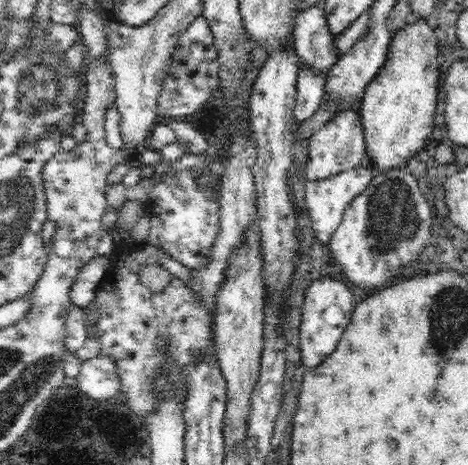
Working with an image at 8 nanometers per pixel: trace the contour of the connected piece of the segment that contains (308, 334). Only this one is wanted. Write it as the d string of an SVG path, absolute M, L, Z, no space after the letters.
M322 276L312 282L306 290L303 302L302 318L299 328L299 345L302 362L310 368L322 364L322 360L334 352L344 328L350 324L350 316L354 312L354 294L342 280L334 280L330 276Z

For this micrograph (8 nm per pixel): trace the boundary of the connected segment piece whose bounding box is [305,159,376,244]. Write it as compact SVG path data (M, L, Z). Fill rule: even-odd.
M362 161L358 168L351 171L338 173L330 178L305 182L305 205L310 216L310 222L318 241L329 244L336 227L341 223L346 212L346 207L355 196L362 194L369 187L370 181L375 177L376 170L372 167L372 161Z

